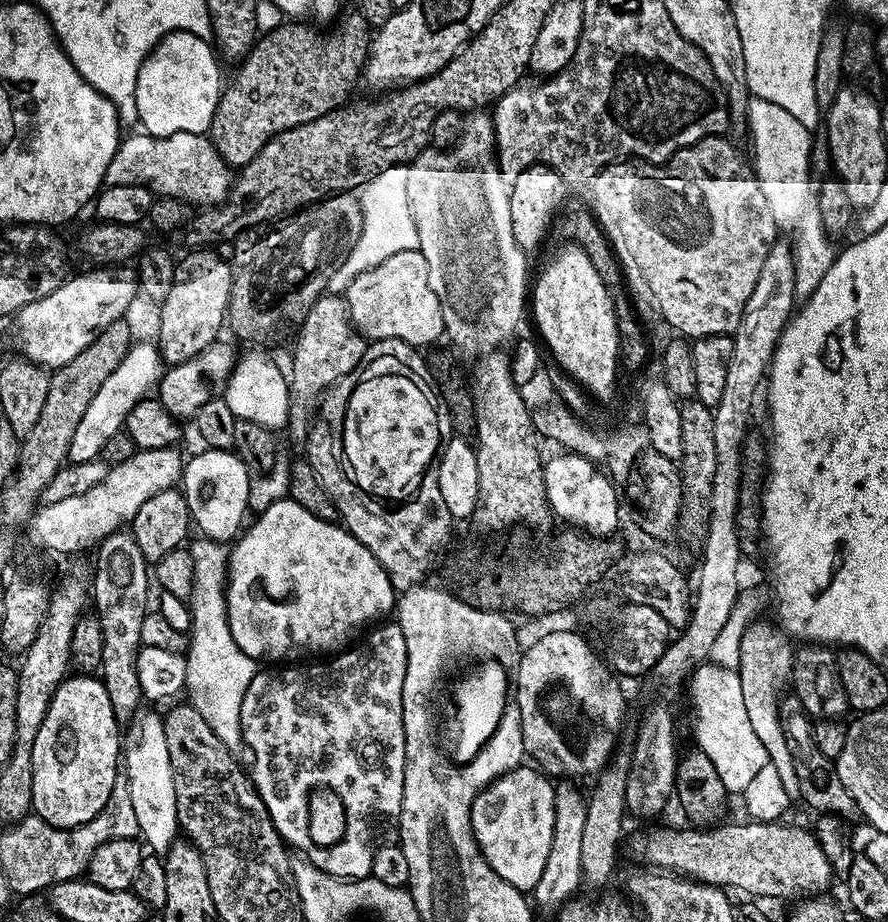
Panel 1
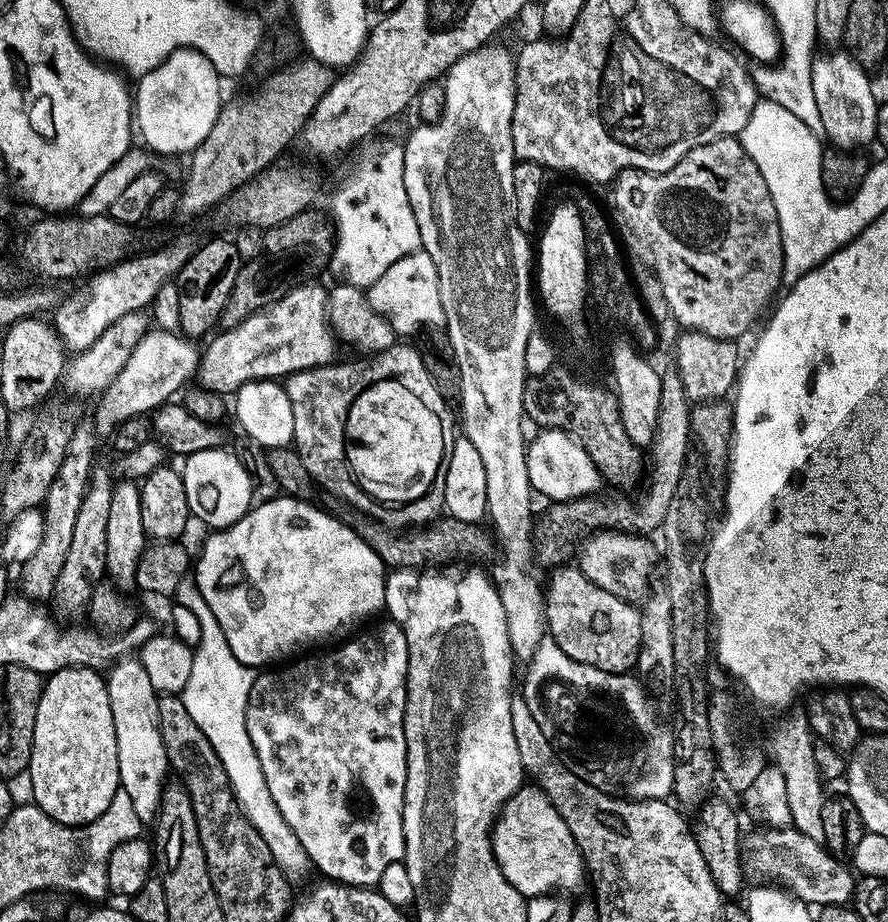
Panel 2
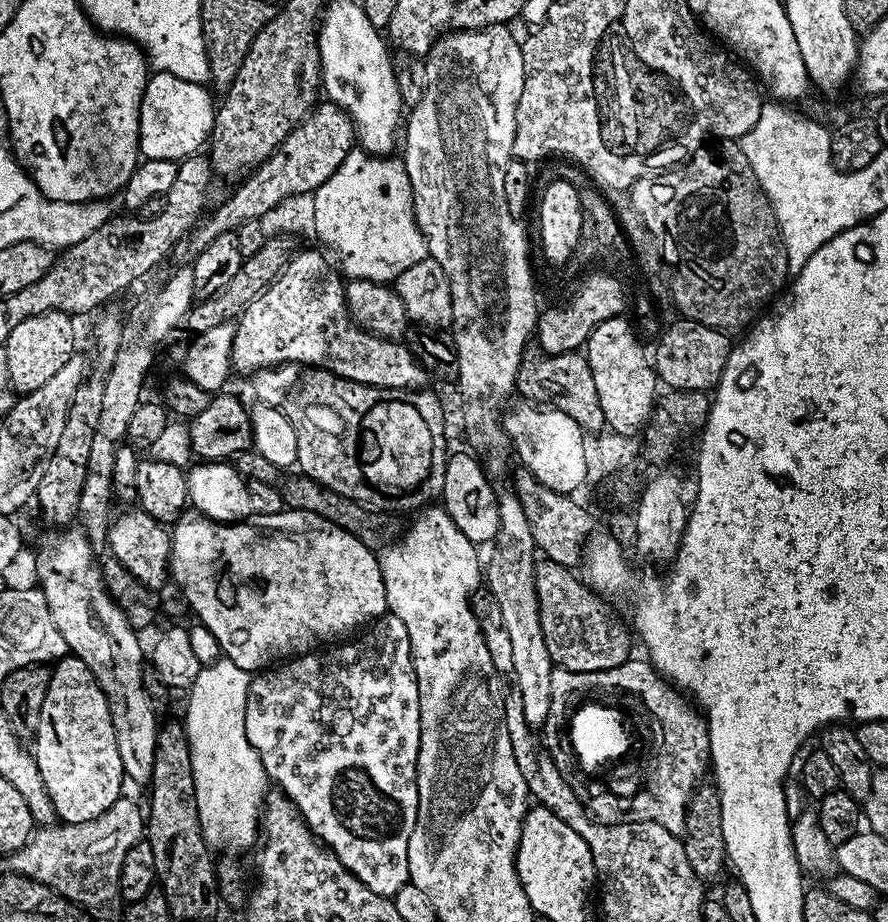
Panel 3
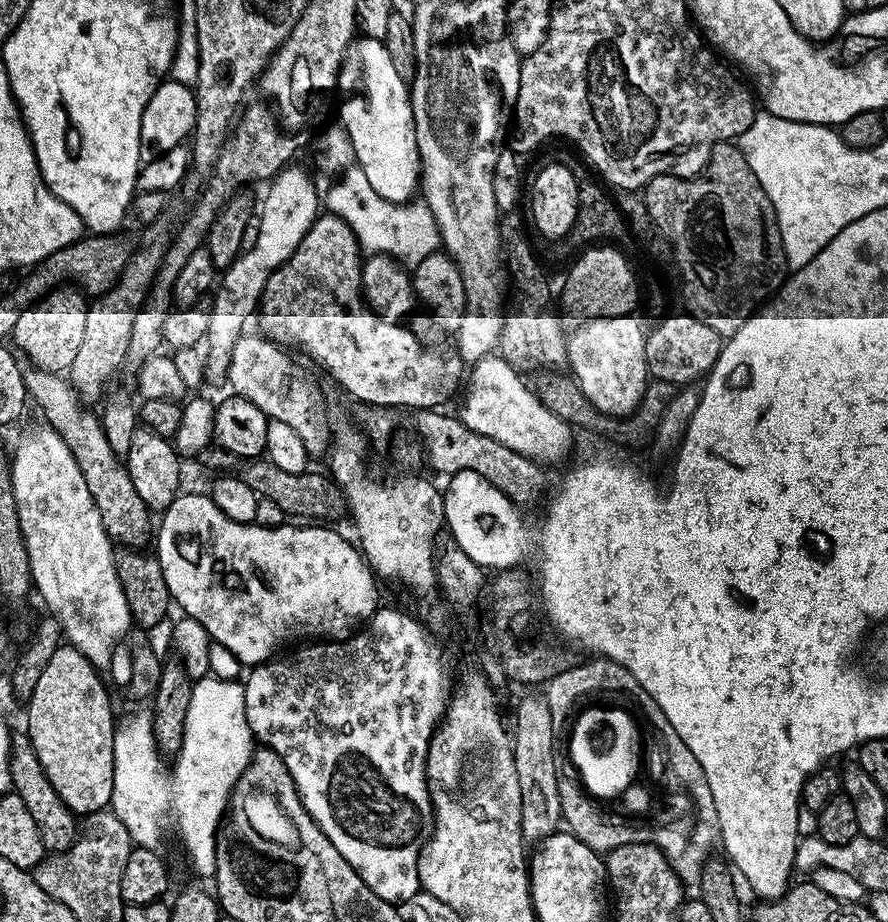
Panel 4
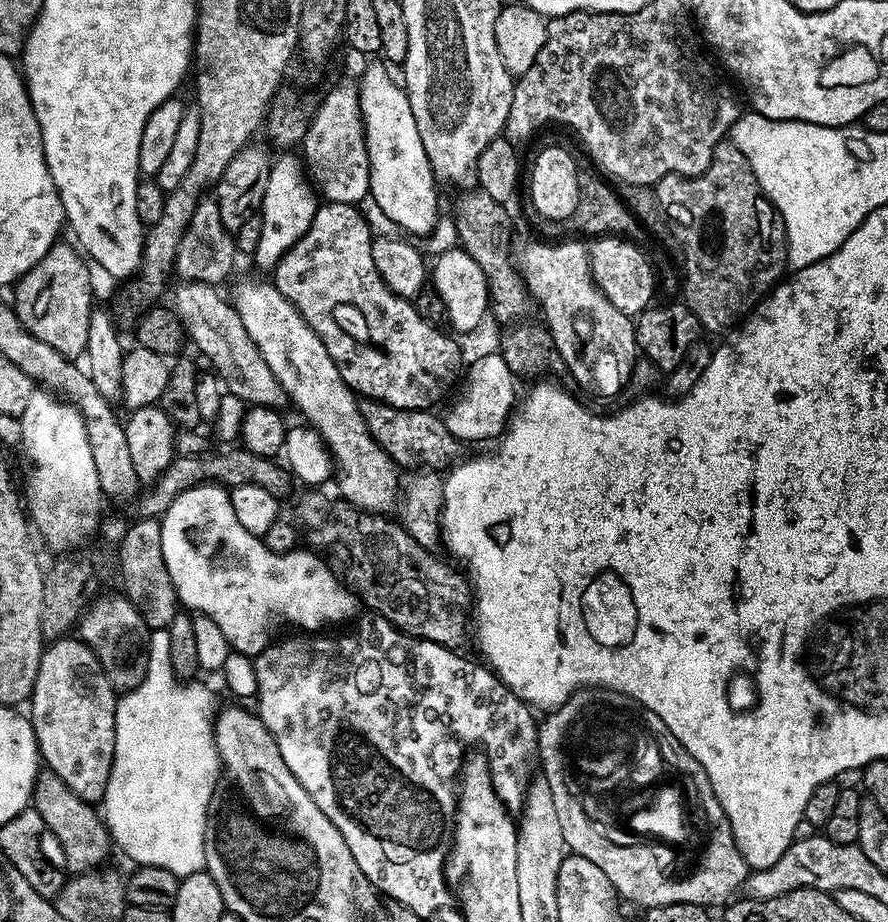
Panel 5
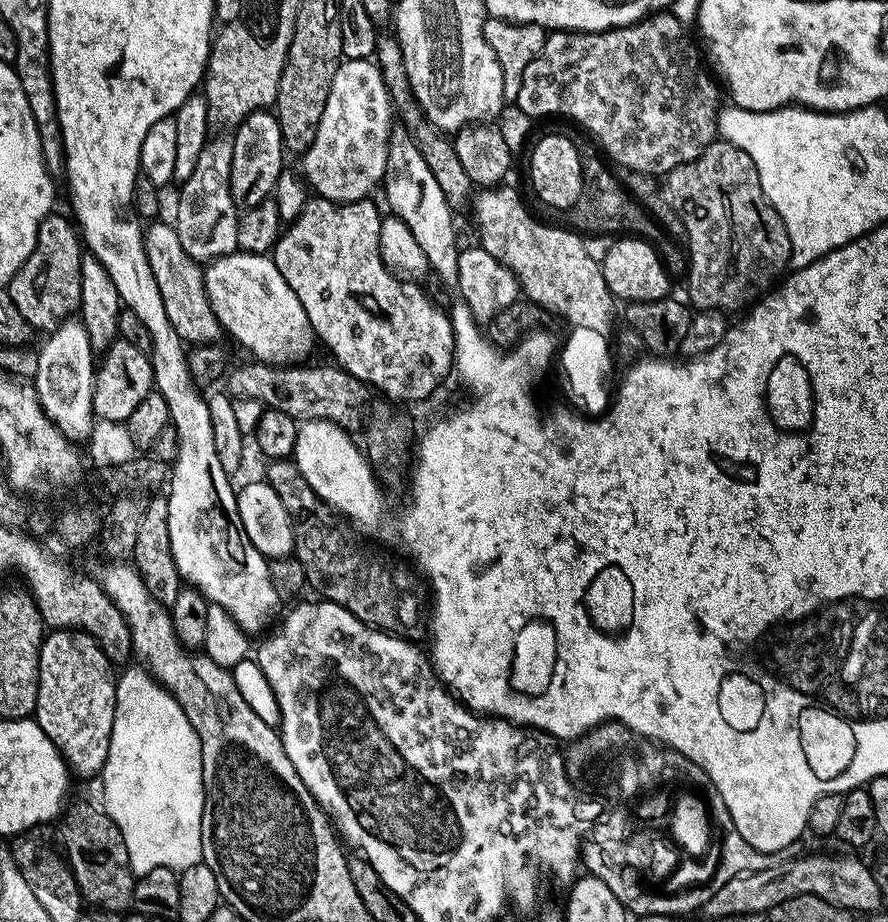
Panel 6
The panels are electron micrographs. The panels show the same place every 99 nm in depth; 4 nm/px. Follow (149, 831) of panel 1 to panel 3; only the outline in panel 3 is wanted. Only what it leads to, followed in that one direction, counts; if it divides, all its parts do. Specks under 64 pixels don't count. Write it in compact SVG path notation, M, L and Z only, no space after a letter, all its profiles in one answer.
M76 526L61 532L64 533L56 541L46 541L36 556L38 587L54 614L58 630L62 630L62 638L66 638L69 653L86 662L104 692L125 777L131 783L133 780L136 784L147 785L154 766L158 712L148 696L144 678L145 649L144 652L140 649L137 629L108 592L100 564L92 557L94 549L87 536Z

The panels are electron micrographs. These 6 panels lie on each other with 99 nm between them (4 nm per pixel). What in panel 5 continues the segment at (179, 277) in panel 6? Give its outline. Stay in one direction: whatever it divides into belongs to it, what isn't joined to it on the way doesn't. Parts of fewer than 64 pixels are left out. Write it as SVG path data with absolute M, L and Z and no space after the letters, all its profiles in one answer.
M193 280L177 285L174 311L180 319L180 326L187 339L192 339L197 350L212 363L211 371L222 381L226 392L242 398L248 406L283 409L283 404L286 404L284 388L278 378L274 378L270 366L266 366L266 358L262 358L258 346L254 346L254 338L246 334L246 326L242 326L242 318L235 307L220 297L221 289Z

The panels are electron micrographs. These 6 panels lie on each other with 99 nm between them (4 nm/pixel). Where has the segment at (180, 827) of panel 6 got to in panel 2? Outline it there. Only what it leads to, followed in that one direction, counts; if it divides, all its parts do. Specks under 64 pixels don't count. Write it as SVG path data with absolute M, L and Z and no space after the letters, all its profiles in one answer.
M185 582L180 585L178 602L197 615L201 626L201 642L192 653L190 682L186 682L182 693L186 711L209 740L214 754L221 760L241 814L265 840L274 862L288 880L297 882L307 874L308 868L310 869L308 851L304 849L286 818L282 818L282 810L278 810L273 796L270 795L270 786L266 786L266 774L262 774L262 762L258 762L258 754L246 730L248 695L257 673L238 662L238 658L234 658L234 650L230 650L230 642L226 642L226 634L222 634L222 626L218 626L218 618L210 614L210 606L206 606L206 598L196 588L195 583Z

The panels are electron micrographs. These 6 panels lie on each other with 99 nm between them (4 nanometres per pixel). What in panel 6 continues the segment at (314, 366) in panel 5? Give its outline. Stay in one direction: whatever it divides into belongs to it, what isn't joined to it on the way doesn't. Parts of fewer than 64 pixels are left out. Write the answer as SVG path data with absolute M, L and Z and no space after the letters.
M239 250L229 256L219 256L204 268L204 285L210 306L218 318L225 333L228 332L257 361L265 364L287 366L297 362L307 361L307 352L314 343L314 333L310 322L306 318L306 310L302 310L302 302L298 302L298 294L286 286L286 278L278 274L278 266L273 262L271 255L259 256L254 253Z

